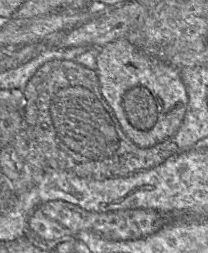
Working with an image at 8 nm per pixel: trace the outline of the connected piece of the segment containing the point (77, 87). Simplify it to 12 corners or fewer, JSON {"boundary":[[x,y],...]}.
{"boundary":[[46,62],[22,91],[48,168],[104,180],[181,153],[123,132],[96,72]]}

